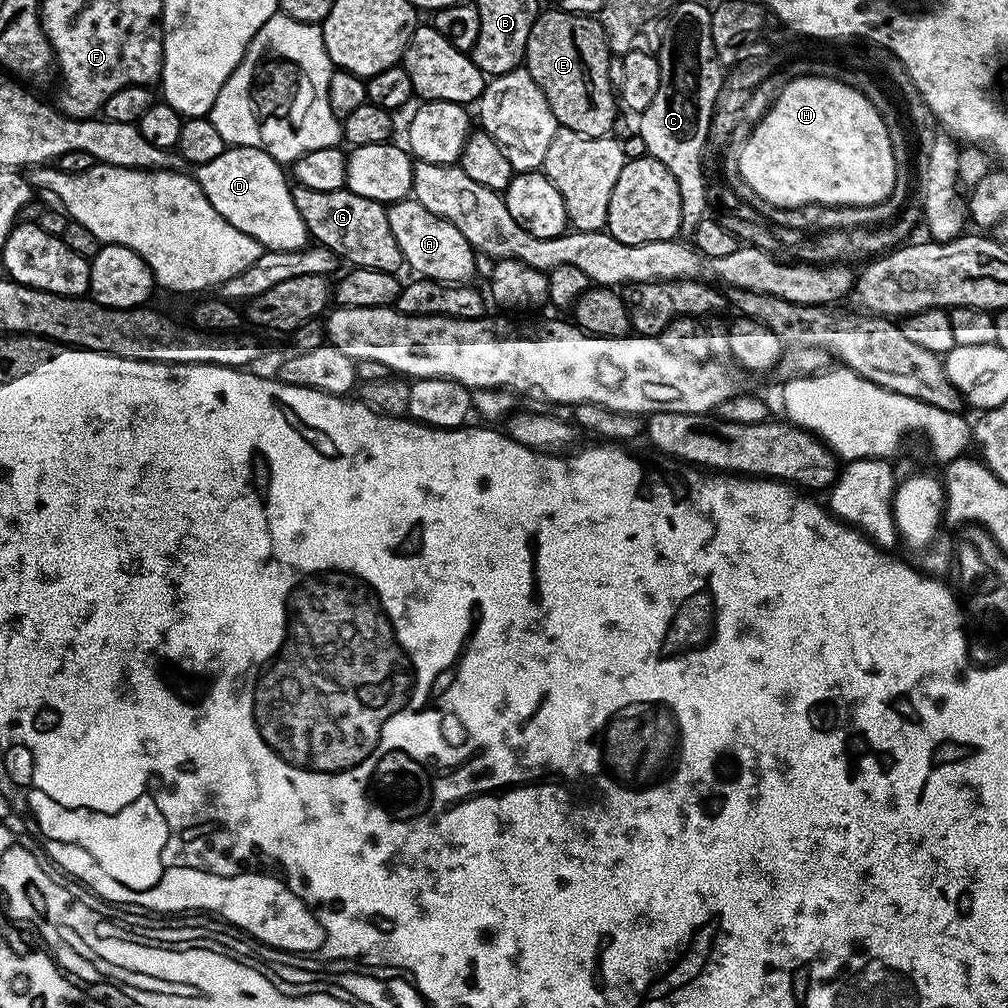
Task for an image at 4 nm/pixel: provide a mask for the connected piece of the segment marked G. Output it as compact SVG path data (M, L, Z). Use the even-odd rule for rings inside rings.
M296 186L292 188L292 197L294 198L294 206L298 206L298 214L302 214L302 222L308 227L309 237L311 237L315 243L321 244L323 248L330 249L341 261L349 260L349 265L357 268L373 268L374 270L382 270L383 272L391 272L393 274L399 273L399 268L403 269L405 267L402 250L398 250L398 241L394 238L394 233L390 230L390 218L388 217L387 207L377 202L377 200L362 198L362 194L354 194L348 191L347 187L342 187L338 190L310 190L309 188Z

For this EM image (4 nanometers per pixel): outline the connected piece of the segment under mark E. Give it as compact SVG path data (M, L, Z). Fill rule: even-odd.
M541 11L526 42L523 67L546 94L557 125L583 136L609 135L616 124L618 96L610 82L610 53L596 16Z

